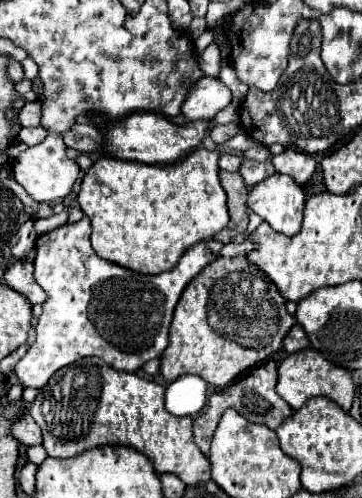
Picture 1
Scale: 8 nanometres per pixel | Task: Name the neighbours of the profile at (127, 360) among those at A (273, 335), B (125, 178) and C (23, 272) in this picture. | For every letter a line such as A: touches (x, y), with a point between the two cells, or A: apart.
A: touches (178, 300)
B: touches (127, 267)
C: touches (38, 284)

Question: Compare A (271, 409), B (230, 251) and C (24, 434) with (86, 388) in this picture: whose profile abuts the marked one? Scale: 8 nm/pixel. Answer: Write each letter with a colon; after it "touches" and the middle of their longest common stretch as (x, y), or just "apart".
A: touches (194, 440)
B: apart
C: touches (36, 423)

